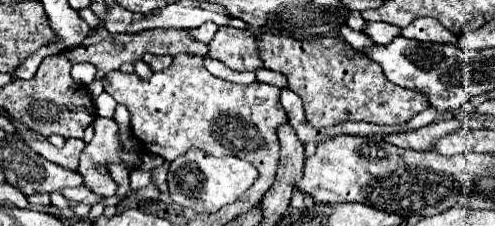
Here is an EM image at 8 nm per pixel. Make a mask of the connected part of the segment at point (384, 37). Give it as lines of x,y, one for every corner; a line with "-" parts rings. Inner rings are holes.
367,23
367,29
363,33
367,33
377,45
389,45
393,37
401,33
401,29
397,25
387,23

